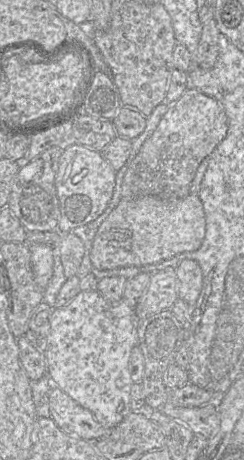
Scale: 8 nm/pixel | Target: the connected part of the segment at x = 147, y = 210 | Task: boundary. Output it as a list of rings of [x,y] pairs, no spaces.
[[[190,194],[179,200],[163,200],[156,196],[122,197],[99,226],[89,257],[93,268],[99,270],[142,268],[184,252],[198,250],[205,237],[205,231],[205,213],[202,202],[196,194]]]

